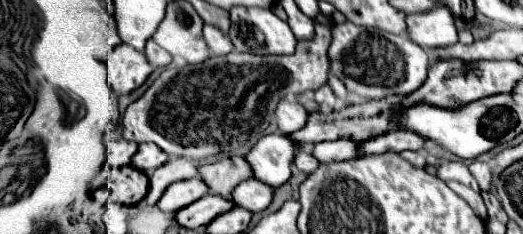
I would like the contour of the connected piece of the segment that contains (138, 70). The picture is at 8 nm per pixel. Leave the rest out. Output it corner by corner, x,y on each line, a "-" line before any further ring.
127,44
117,46
109,54
107,68
109,68
109,74
117,78
117,92
113,92
115,96
125,96
125,94
133,92
133,84
135,84
135,88
139,88
153,72
145,54
137,52
135,48
131,48

